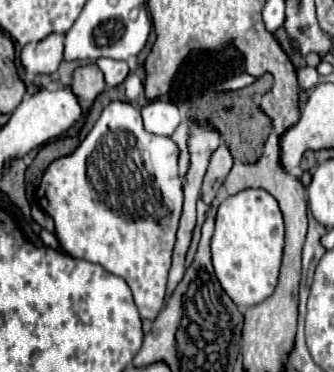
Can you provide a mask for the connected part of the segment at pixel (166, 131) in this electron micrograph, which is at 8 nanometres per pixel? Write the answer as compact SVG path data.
M152 100L140 110L140 114L144 120L144 128L152 134L170 136L180 124L180 112L172 102Z

